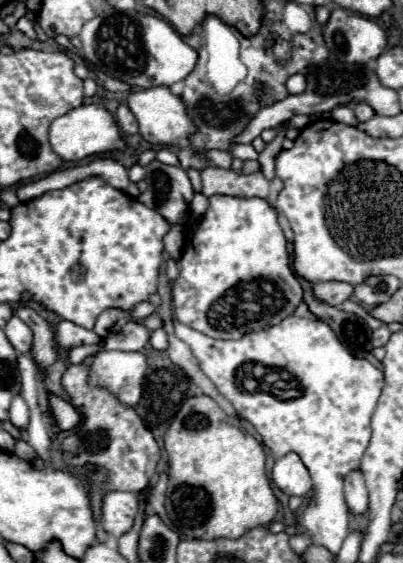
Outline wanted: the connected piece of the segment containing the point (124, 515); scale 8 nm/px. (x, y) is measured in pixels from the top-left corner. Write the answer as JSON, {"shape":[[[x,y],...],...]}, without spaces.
{"shape":[[[108,492],[102,504],[102,526],[112,536],[122,536],[134,524],[138,514],[138,500],[134,492]]]}

